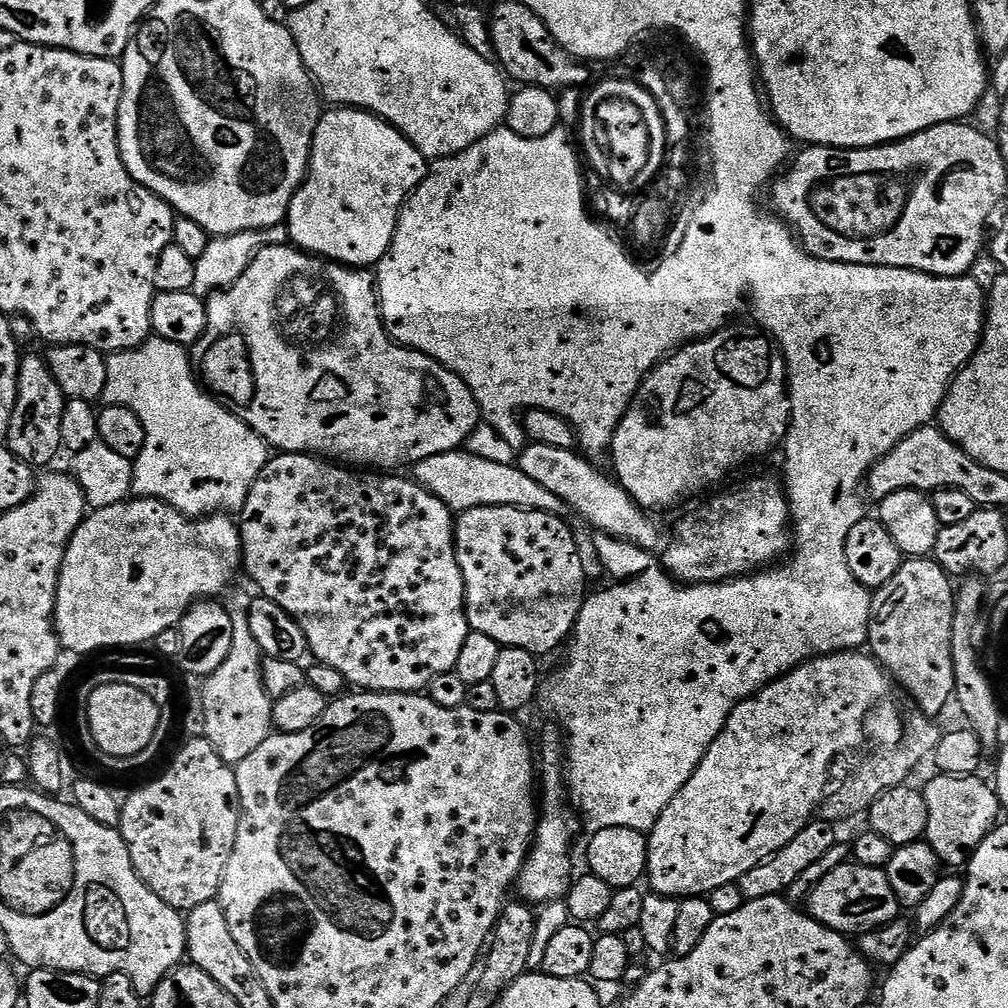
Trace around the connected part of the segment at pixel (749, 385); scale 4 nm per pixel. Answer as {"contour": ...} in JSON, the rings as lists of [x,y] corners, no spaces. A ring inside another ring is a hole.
{"contour":[[[740,324],[737,328],[725,326],[720,331],[705,336],[703,340],[693,340],[692,343],[673,352],[667,360],[661,360],[641,382],[632,400],[632,405],[629,406],[626,415],[620,419],[620,425],[615,438],[612,439],[610,449],[612,464],[616,467],[615,479],[619,480],[620,485],[632,495],[632,499],[641,508],[645,510],[672,508],[675,504],[680,504],[683,500],[688,500],[691,496],[696,496],[699,492],[714,487],[719,480],[727,478],[731,468],[746,463],[751,456],[764,456],[775,444],[776,447],[783,445],[784,437],[788,435],[788,427],[792,424],[792,403],[788,397],[788,366],[784,363],[783,351],[777,347],[772,337],[761,331],[759,327],[749,324]]]}

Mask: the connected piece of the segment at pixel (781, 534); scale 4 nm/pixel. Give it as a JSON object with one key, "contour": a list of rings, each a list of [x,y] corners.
{"contour":[[[768,476],[748,480],[741,488],[714,497],[708,508],[686,517],[677,526],[676,537],[663,549],[664,571],[682,584],[719,584],[779,561],[776,559],[790,548],[790,509],[785,485],[777,480]]]}

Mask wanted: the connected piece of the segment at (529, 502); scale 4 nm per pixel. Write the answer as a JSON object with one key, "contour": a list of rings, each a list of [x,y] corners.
{"contour":[[[467,450],[443,452],[423,459],[414,466],[414,479],[426,490],[430,490],[436,497],[459,514],[471,508],[482,506],[510,506],[511,508],[531,508],[555,513],[556,507],[561,507],[561,500],[554,494],[547,492],[534,478],[526,478],[519,467],[496,465],[484,458],[472,456]]]}

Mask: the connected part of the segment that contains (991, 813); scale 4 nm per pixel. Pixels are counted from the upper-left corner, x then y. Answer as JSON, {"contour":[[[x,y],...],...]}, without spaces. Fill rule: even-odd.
{"contour":[[[936,774],[936,777],[933,778],[932,781],[929,782],[928,785],[923,785],[922,791],[924,793],[924,797],[926,798],[926,814],[928,817],[926,818],[926,830],[924,831],[924,840],[927,842],[928,845],[934,850],[934,854],[938,859],[940,859],[941,865],[945,869],[948,870],[960,870],[967,865],[968,860],[974,854],[974,850],[978,850],[978,846],[983,842],[983,840],[992,832],[992,829],[997,827],[998,821],[1001,819],[999,818],[1002,815],[1002,809],[1000,807],[1000,798],[996,795],[995,787],[991,783],[988,784],[984,780],[980,780],[981,777],[979,775],[974,776],[946,776],[943,774]]]}

